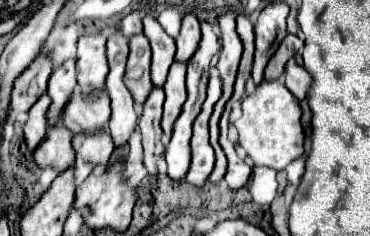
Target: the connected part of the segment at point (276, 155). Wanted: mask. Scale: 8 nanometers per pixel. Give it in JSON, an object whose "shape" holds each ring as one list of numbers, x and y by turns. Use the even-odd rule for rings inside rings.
{"shape":[[294,55,286,65,284,81,282,79,262,81,252,95,242,99,242,115,238,121,234,121,234,125,240,135,240,145,244,147,248,157,254,161,254,165,266,165,280,171,290,161,298,159,304,153,304,131,300,125,302,109,298,101,306,97,310,85,312,85,310,73,296,63,296,55]]}

